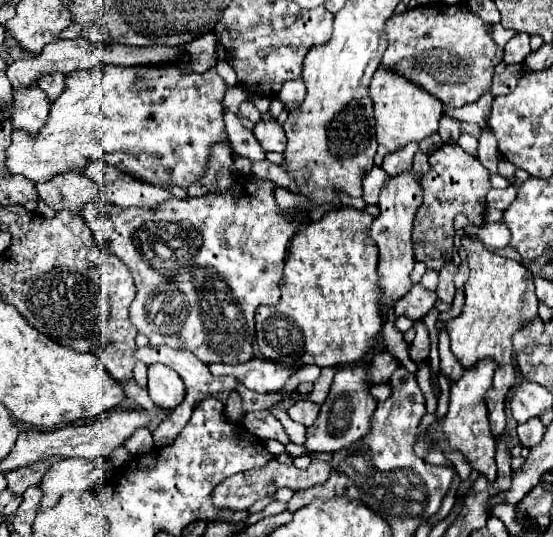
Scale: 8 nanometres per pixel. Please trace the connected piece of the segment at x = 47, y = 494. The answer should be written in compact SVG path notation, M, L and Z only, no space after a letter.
M64 458L56 462L42 478L40 488L44 492L40 508L52 508L64 492L94 490L106 472L106 458L96 458L96 464L80 458Z

